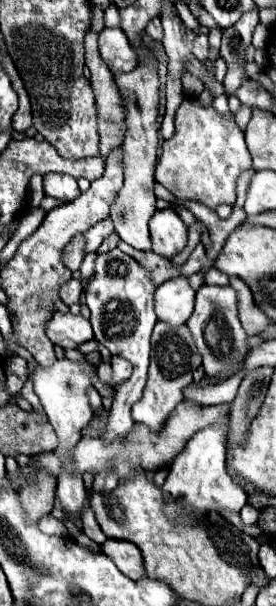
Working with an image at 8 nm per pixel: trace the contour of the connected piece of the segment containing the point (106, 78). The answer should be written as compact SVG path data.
M87 52L85 54L85 64L91 70L91 86L93 86L93 92L95 92L97 116L105 118L109 122L123 122L125 116L119 108L117 86L113 82L111 70L101 60L99 52Z

